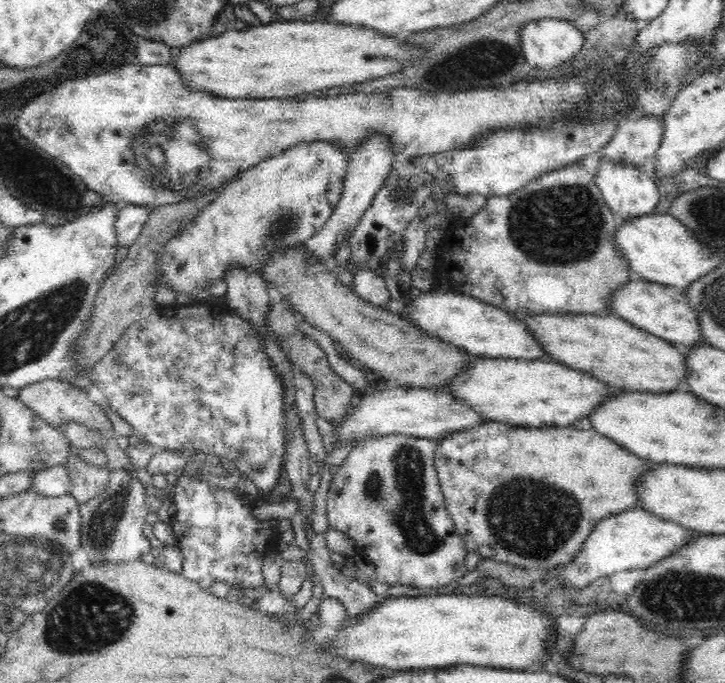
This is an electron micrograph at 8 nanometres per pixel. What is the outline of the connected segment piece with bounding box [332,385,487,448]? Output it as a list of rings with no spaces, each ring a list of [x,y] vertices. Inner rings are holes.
[[[394,385],[373,394],[364,393],[352,414],[346,412],[342,420],[332,422],[338,433],[338,442],[334,444],[334,447],[346,444],[347,441],[351,441],[350,444],[352,444],[354,440],[360,442],[364,438],[388,434],[404,434],[437,442],[446,434],[474,428],[486,422],[486,417],[474,411],[468,401],[464,399],[460,401],[452,397],[450,393],[436,393],[435,390]]]

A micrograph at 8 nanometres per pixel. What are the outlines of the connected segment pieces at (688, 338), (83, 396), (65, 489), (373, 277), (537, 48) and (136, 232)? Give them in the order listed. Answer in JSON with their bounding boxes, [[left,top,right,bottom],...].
[[607,276,706,349],[16,379,132,473],[31,466,71,497],[354,264,390,306],[519,18,584,69],[114,205,150,248]]

